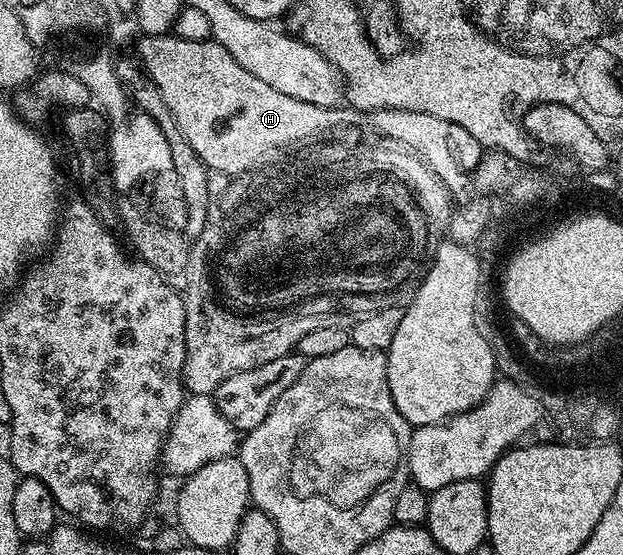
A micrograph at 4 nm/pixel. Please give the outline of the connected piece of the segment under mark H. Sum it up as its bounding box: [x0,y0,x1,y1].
[134,34,428,177]

